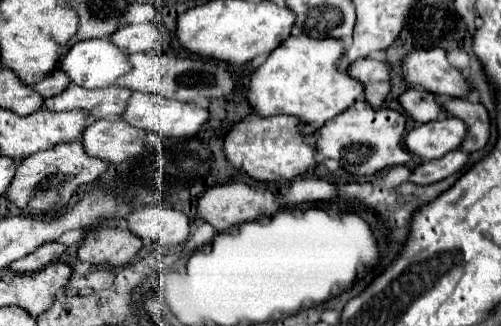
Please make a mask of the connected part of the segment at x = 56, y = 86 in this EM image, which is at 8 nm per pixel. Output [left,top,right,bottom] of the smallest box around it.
[30,70,68,98]

